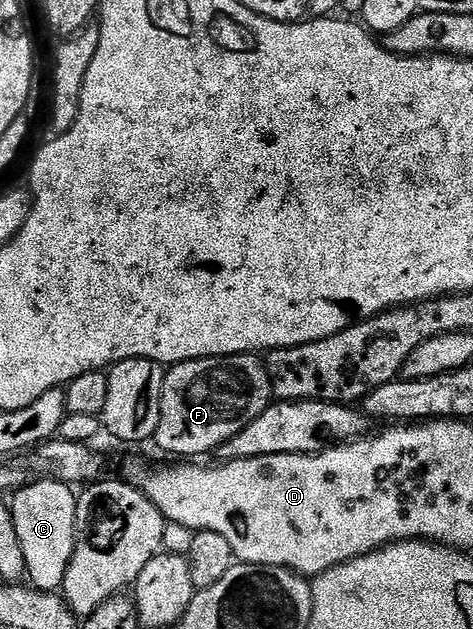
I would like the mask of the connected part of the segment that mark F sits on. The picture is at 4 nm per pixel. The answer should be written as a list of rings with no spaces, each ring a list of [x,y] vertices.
[[[256,355],[247,356],[212,356],[206,360],[188,360],[182,364],[174,364],[166,371],[165,381],[163,382],[163,394],[161,395],[161,409],[159,410],[159,426],[155,437],[155,444],[158,444],[165,452],[170,452],[173,458],[201,458],[204,452],[212,453],[214,450],[227,443],[232,436],[239,434],[248,420],[259,418],[263,410],[267,410],[271,401],[274,399],[273,387],[269,382],[269,374],[265,370],[264,363]]]

